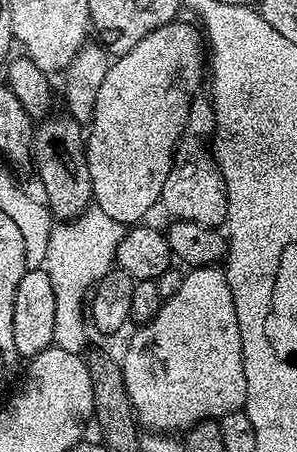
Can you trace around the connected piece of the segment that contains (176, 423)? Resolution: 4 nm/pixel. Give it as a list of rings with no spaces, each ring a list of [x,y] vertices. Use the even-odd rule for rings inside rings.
[[[219,265],[189,269],[184,274],[178,292],[174,293],[174,296],[165,298],[163,304],[160,305],[158,316],[154,316],[154,320],[143,323],[137,330],[140,331],[129,340],[128,351],[125,352],[124,358],[122,357],[122,369],[126,392],[132,402],[136,421],[145,431],[155,431],[172,436],[177,433],[175,430],[187,432],[199,425],[200,422],[219,420],[222,416],[226,416],[226,412],[234,412],[243,407],[246,400],[246,372],[244,371],[244,357],[242,356],[242,332],[238,328],[238,312],[234,308],[234,296],[230,292],[230,284]]]

